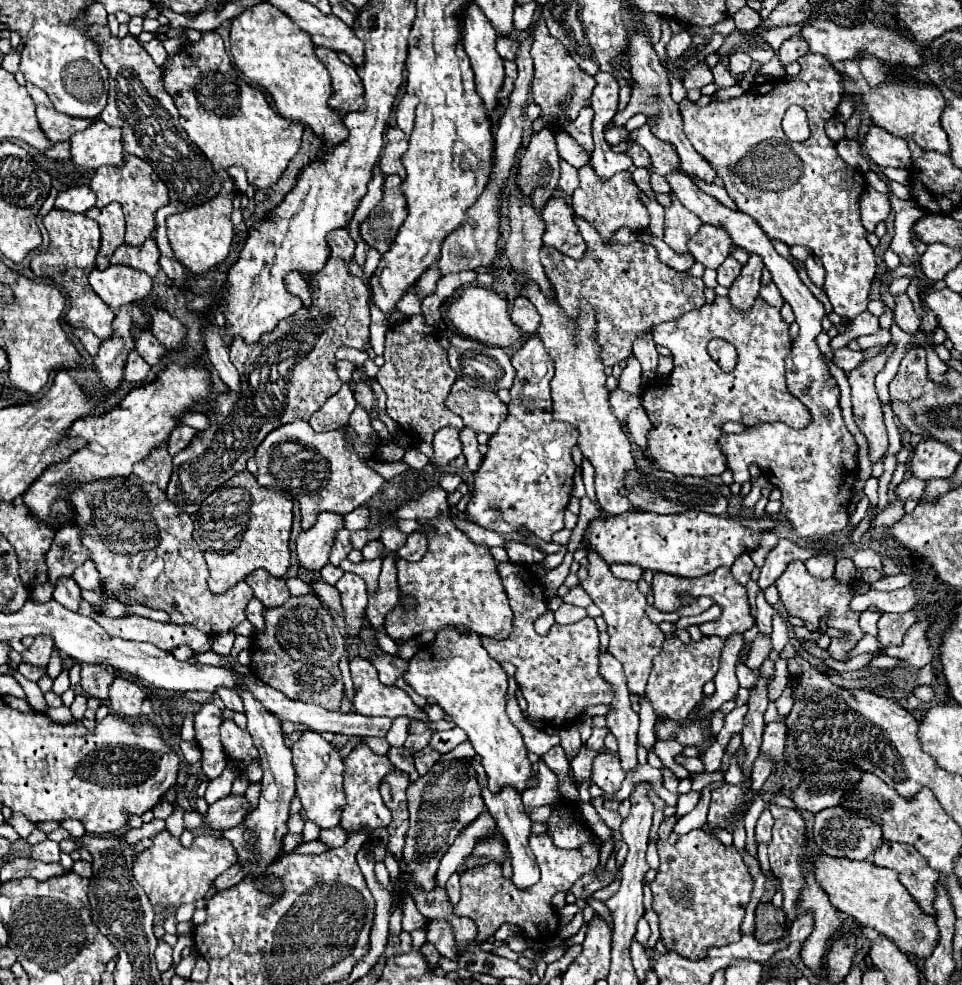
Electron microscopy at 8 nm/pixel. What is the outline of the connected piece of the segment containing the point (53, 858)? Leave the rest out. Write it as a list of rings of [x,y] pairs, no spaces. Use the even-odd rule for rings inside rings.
[[[44,840],[44,842],[32,846],[32,858],[40,860],[40,862],[58,862],[60,848],[52,840]]]

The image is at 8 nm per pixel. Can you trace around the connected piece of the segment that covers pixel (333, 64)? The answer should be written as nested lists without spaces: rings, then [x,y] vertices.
[[[316,48],[318,58],[330,70],[334,82],[334,94],[330,98],[330,106],[340,112],[348,110],[364,110],[364,90],[360,76],[354,66],[346,66],[334,50]]]

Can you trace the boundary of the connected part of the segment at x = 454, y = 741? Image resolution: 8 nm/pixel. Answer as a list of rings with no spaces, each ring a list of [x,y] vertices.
[[[452,728],[452,730],[448,730],[448,732],[436,732],[434,738],[432,738],[432,742],[430,742],[430,746],[432,746],[434,750],[438,750],[438,752],[450,752],[450,750],[454,750],[458,744],[462,744],[462,742],[466,742],[464,730]]]

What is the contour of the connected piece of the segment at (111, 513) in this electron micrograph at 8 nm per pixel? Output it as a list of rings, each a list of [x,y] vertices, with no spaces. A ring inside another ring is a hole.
[[[136,474],[128,478],[110,478],[108,482],[88,482],[80,490],[72,490],[72,506],[76,506],[76,524],[84,538],[84,548],[90,552],[90,560],[100,572],[102,588],[114,594],[122,604],[144,604],[170,614],[172,624],[190,624],[208,636],[216,636],[224,630],[236,628],[246,618],[246,604],[254,596],[252,588],[240,580],[226,594],[212,594],[208,590],[208,566],[200,548],[192,538],[190,516],[172,504],[158,486],[146,484]]]

